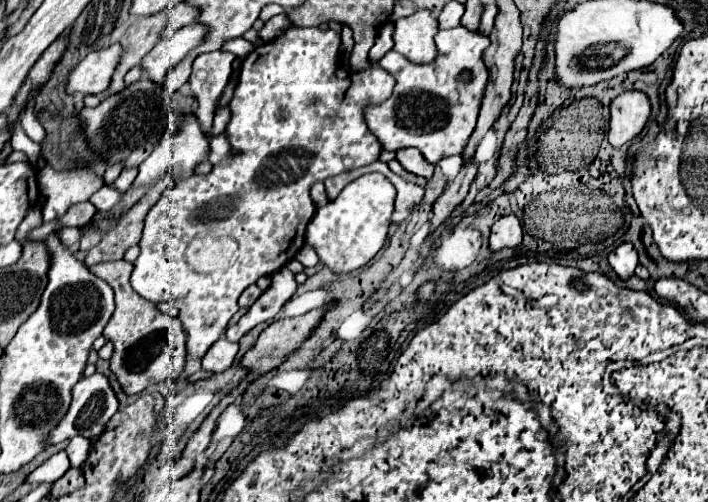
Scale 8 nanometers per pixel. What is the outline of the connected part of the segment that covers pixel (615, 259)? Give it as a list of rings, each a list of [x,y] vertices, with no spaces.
[[[629,242],[627,244],[621,244],[617,250],[613,250],[609,254],[609,266],[615,270],[615,274],[621,280],[629,280],[631,276],[635,276],[637,264],[639,264],[637,250]]]

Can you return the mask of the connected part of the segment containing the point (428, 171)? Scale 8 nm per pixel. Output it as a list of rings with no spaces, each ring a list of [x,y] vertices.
[[[403,148],[403,150],[397,150],[397,160],[401,162],[401,166],[417,176],[425,176],[425,178],[431,178],[433,176],[433,170],[435,166],[433,164],[427,164],[427,160],[423,160],[423,154],[417,150],[417,148]]]

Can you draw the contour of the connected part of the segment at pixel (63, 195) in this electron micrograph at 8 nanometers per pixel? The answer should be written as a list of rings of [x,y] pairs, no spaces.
[[[49,164],[43,166],[37,182],[41,194],[47,198],[43,204],[43,222],[61,220],[75,202],[89,200],[91,194],[103,186],[103,180],[97,178],[91,168],[55,172]]]

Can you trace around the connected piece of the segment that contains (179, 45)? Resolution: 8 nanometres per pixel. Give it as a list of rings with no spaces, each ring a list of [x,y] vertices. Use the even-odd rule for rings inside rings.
[[[187,24],[179,28],[175,34],[163,38],[143,60],[141,66],[145,68],[145,76],[149,76],[155,82],[163,82],[167,78],[167,72],[175,68],[175,64],[183,62],[187,52],[191,48],[199,46],[199,40],[207,36],[207,28],[201,24]]]

